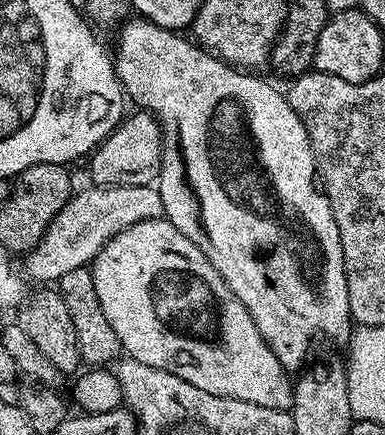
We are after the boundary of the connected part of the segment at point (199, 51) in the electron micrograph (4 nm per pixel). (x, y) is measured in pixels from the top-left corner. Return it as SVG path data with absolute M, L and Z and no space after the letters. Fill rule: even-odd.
M130 18L121 25L122 33L118 36L118 52L113 53L114 71L118 73L118 81L122 83L122 91L127 97L130 96L135 100L139 109L153 112L158 118L158 124L162 128L162 165L158 171L156 187L160 198L162 199L162 210L165 219L169 220L172 226L176 226L176 230L180 230L180 234L184 234L184 238L188 238L192 243L202 251L204 258L208 258L208 262L212 262L212 266L216 266L216 274L220 274L220 278L224 278L224 282L228 282L228 290L232 290L232 294L236 294L236 298L240 298L240 302L244 302L244 306L248 310L248 314L252 314L252 322L256 322L256 330L260 330L260 334L264 338L264 342L268 342L268 346L272 350L272 354L276 354L276 358L282 366L286 368L287 373L294 374L303 367L304 361L311 355L312 345L317 336L323 336L323 341L333 342L335 345L345 345L352 335L352 317L350 314L350 303L348 302L348 282L344 274L344 250L340 250L340 230L336 230L336 218L332 218L332 210L330 203L326 197L326 193L322 191L319 181L316 179L316 169L314 166L314 155L312 154L312 146L308 134L304 130L304 122L300 122L300 118L296 114L296 110L292 110L289 99L285 95L282 96L269 84L266 80L261 80L261 75L251 74L246 70L239 70L232 64L225 64L220 57L214 55L213 52L206 51L205 48L199 46L193 39L187 38L185 35L179 34L177 31L169 28L161 28L156 26L145 18Z

